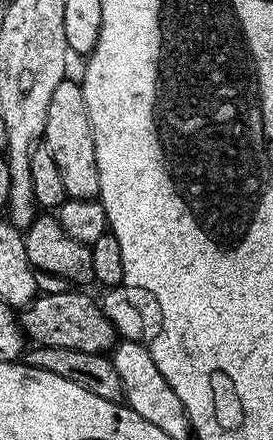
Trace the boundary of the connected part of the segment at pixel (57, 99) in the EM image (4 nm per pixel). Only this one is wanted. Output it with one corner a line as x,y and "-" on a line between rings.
64,79
60,87
52,91
44,145
49,149
52,159
56,159
56,167
60,167
60,176
64,179
64,191
67,198
75,201
92,201
98,197
100,191
100,175
96,167
94,151
94,133
90,129
90,120
86,114
82,86
77,80
70,80

